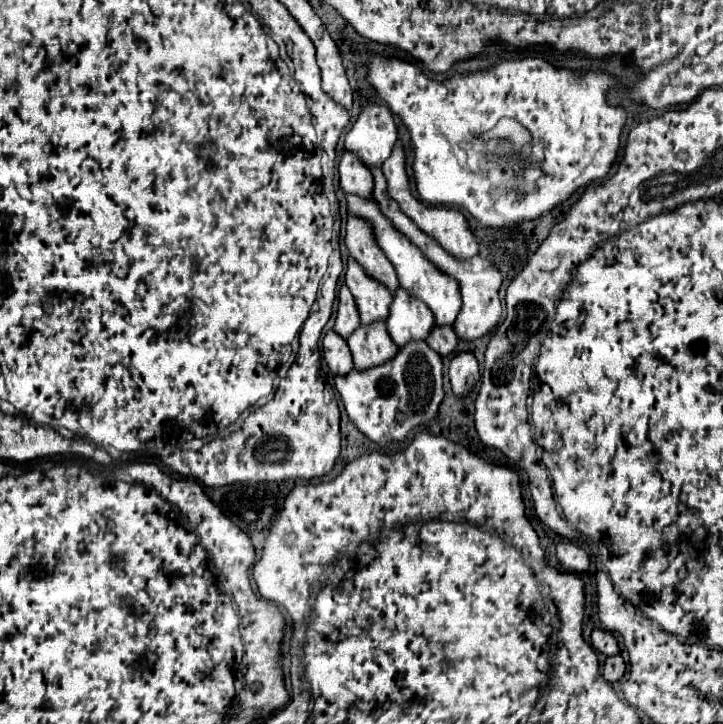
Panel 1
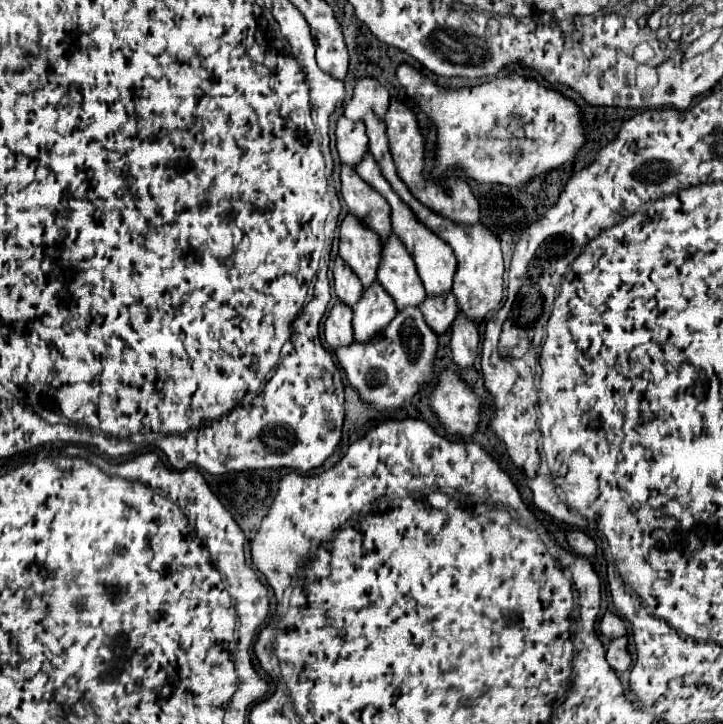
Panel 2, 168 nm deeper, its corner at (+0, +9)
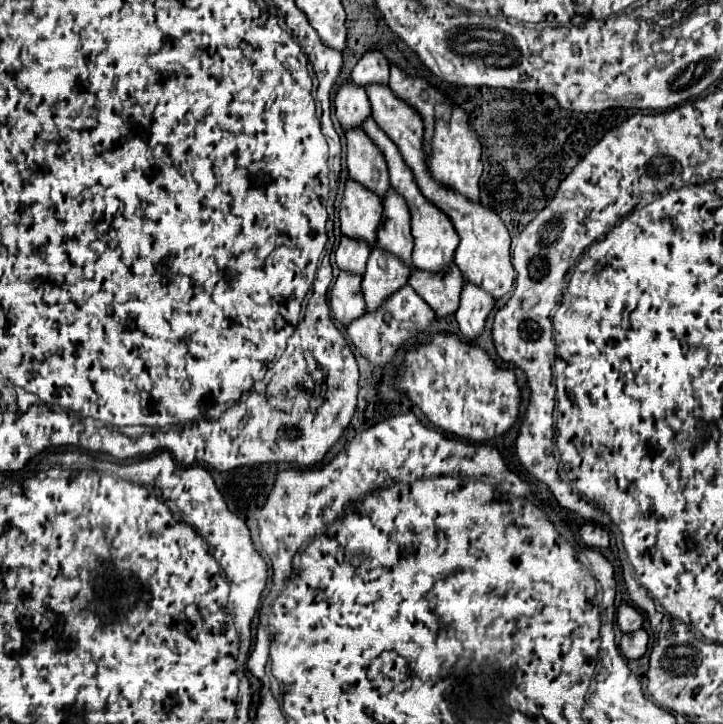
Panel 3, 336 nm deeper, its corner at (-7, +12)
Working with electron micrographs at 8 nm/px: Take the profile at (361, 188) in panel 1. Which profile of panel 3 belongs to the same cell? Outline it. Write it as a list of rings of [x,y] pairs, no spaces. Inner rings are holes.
[[[350,82],[340,86],[334,106],[336,106],[336,118],[340,120],[344,130],[360,128],[364,124],[364,120],[372,114],[366,90],[354,88],[354,84],[350,84]]]

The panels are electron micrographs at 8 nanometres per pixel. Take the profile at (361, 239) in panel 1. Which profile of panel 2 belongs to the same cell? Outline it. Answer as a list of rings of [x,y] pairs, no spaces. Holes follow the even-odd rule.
[[[341,167],[341,183],[341,195],[349,205],[349,211],[365,221],[373,231],[379,231],[381,241],[385,241],[391,233],[391,209],[387,207],[387,201],[355,175],[355,167]]]

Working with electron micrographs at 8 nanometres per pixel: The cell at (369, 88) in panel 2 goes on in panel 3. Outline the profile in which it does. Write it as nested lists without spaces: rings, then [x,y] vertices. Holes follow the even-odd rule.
[[[380,52],[364,54],[364,58],[352,70],[352,82],[360,88],[366,88],[370,84],[388,86],[388,78],[390,78],[390,64]]]

